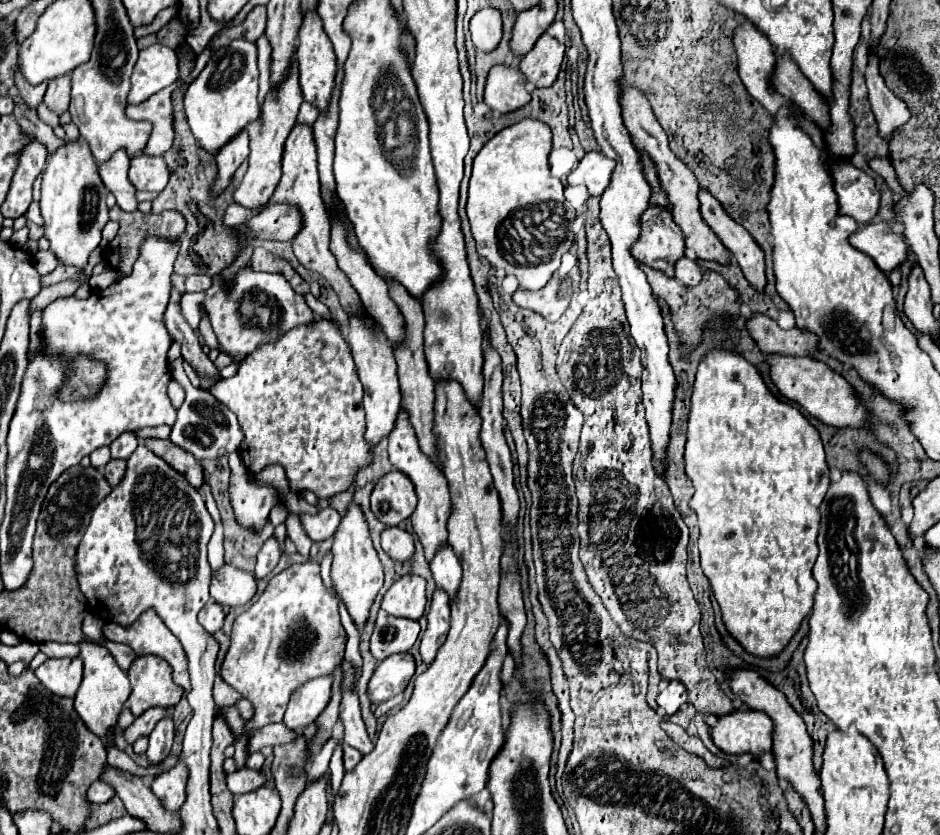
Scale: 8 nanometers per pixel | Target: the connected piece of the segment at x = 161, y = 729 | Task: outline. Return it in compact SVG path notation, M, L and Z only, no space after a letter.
M168 716L168 720L160 720L160 724L156 724L150 736L150 746L146 750L150 766L158 766L166 760L172 748L172 738L174 738L174 724L172 724L172 718Z

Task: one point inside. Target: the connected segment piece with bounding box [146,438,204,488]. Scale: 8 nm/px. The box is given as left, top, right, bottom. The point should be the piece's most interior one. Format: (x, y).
(179, 460)

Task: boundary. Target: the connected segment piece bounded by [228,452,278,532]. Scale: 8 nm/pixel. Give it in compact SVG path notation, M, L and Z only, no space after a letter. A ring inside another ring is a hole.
M239 452L228 456L230 464L230 504L234 510L234 518L242 528L252 528L260 532L268 522L270 510L278 504L278 492L274 486L248 482L247 468L244 466Z

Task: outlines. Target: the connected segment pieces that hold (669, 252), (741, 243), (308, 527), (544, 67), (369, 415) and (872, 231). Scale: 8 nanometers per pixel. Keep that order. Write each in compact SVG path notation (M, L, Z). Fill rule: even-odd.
M650 206L640 216L640 236L630 252L640 262L674 278L674 264L684 256L684 236L668 210Z
M704 188L698 192L700 200L700 214L704 222L716 232L716 236L722 240L722 244L732 252L732 256L738 260L746 280L756 288L758 292L764 292L766 286L766 274L764 274L764 252L760 246L736 224L722 208L722 204Z
M324 508L318 510L317 514L301 514L300 521L302 528L314 542L322 542L336 532L340 524L340 514L334 508Z
M542 34L534 48L520 60L520 70L536 88L548 88L556 82L564 58L564 44Z
M350 316L350 332L348 332L348 344L352 348L352 356L358 368L360 382L364 386L364 410L366 410L366 440L374 446L382 440L382 436L388 436L394 428L396 414L400 410L400 390L398 390L398 376L396 376L396 360L392 352L392 342L376 332L370 330L366 324L366 316Z
M898 218L892 220L892 224L874 222L862 226L856 234L850 236L850 244L868 254L874 264L886 274L900 268L900 264L906 260L908 250L908 244L904 240L904 226Z

